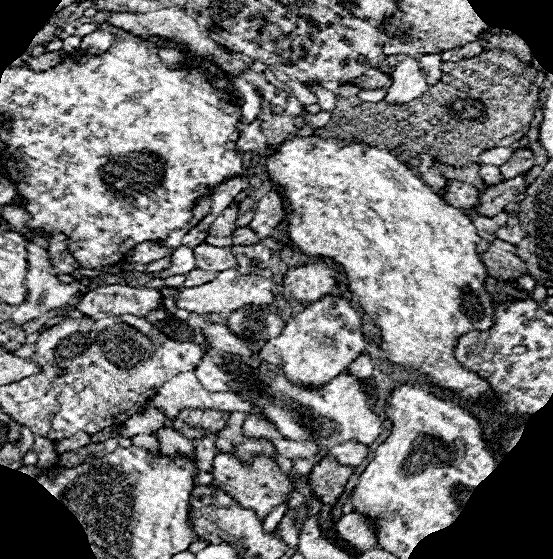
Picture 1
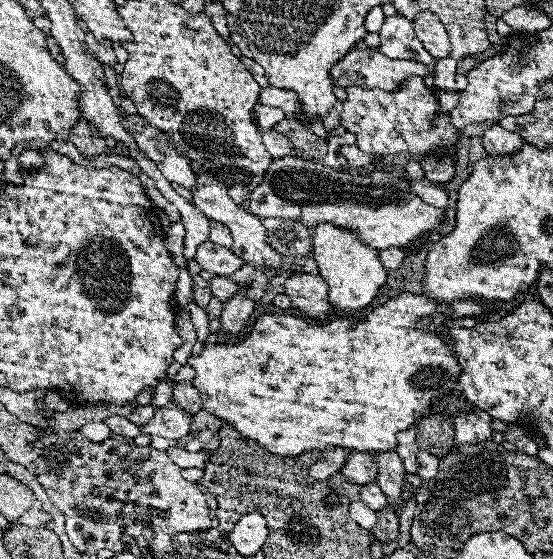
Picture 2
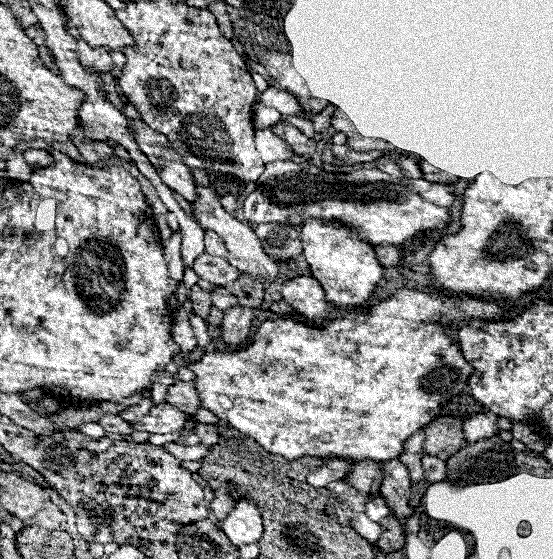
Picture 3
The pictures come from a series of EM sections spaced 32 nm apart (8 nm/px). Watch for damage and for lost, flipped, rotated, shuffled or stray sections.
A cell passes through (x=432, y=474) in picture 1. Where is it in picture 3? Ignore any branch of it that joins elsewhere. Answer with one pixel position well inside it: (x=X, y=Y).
(x=532, y=215)

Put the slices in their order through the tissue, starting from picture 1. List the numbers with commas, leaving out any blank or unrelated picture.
1, 3, 2

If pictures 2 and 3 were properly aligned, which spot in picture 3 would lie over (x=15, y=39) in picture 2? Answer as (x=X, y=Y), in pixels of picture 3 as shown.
(x=6, y=46)

